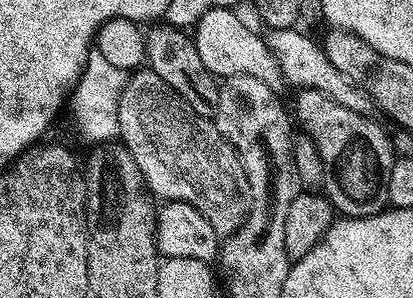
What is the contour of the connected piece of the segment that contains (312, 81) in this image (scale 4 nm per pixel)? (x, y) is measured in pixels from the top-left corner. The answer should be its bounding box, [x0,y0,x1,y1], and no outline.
[264,28,374,115]

